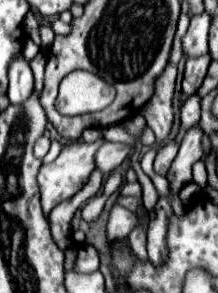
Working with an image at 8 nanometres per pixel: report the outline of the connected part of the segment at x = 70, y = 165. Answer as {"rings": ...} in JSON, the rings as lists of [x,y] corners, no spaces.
{"rings":[[[105,140],[93,144],[73,142],[69,148],[63,148],[61,154],[51,164],[41,166],[37,182],[39,182],[41,206],[45,214],[49,214],[51,208],[61,204],[63,200],[69,200],[85,186],[89,174],[95,168],[95,160],[93,160],[95,148],[103,142]]]}

